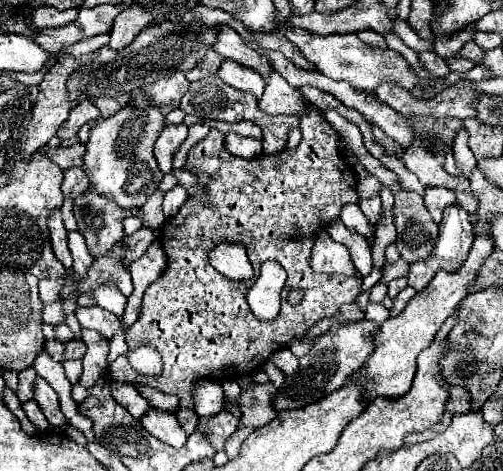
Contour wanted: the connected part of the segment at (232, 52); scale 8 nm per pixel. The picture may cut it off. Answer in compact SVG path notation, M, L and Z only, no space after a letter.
M217 24L217 26L215 26L215 32L217 32L217 34L215 34L215 42L213 42L211 48L213 48L219 56L229 58L229 60L235 60L235 62L239 62L239 64L243 64L243 66L249 66L249 68L257 70L263 78L269 76L269 72L271 72L269 60L267 60L265 56L255 54L255 52L241 40L241 36L239 36L233 28L229 28L229 26L225 26L225 24Z

